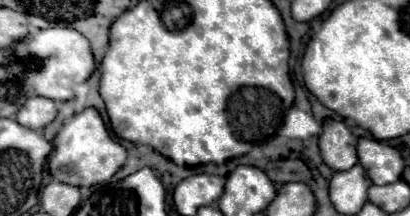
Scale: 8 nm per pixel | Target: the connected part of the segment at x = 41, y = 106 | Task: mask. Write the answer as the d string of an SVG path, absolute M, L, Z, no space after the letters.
M33 96L29 98L21 110L17 112L17 122L25 128L33 128L33 130L41 130L45 128L53 118L57 116L57 108L55 102L49 98L39 98Z

